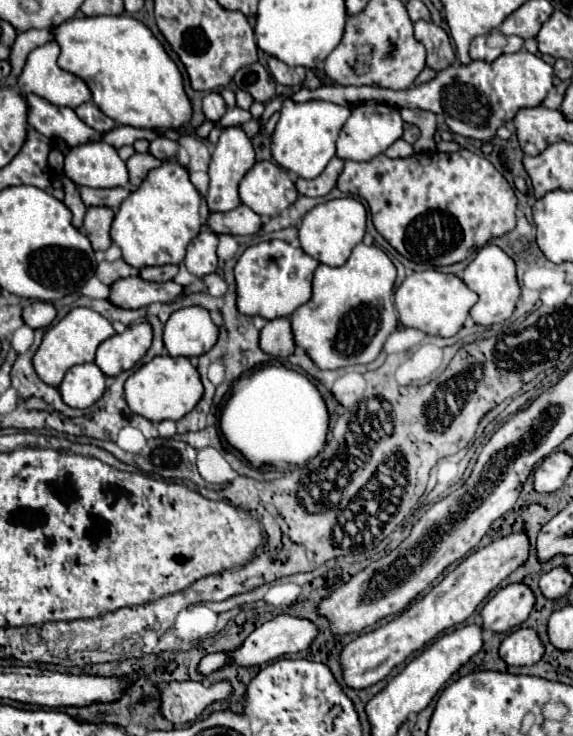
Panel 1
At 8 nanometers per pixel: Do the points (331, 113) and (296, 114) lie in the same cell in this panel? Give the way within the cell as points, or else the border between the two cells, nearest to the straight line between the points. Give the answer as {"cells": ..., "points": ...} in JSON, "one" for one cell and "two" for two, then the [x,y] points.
{"cells":"one","points":[[314,111]]}

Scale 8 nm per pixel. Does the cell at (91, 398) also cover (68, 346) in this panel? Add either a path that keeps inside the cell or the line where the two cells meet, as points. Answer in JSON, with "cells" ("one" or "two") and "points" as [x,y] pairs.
{"cells":"two","points":[[58,388],[58,385],[60,385],[60,383],[62,382],[64,375],[66,375],[66,373],[72,367],[75,367],[79,364],[94,362]]}

